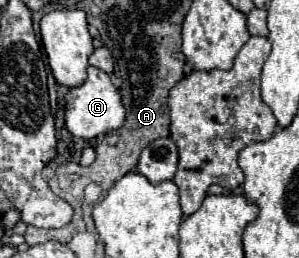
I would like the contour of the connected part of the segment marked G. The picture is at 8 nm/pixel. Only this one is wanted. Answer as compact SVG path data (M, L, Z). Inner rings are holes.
M88 66L86 82L68 92L68 100L70 102L66 102L66 116L64 116L66 128L76 138L92 140L98 134L118 130L124 122L124 106L122 106L122 100L120 100L120 92L116 90L116 86L112 84L108 74L94 68L94 66Z

